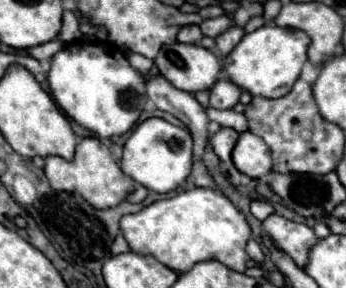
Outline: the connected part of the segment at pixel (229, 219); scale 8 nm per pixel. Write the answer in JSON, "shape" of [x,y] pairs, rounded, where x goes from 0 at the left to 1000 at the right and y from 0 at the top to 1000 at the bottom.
{"shape":[[[552,653],[494,688],[454,694],[396,743],[355,750],[344,785],[390,882],[448,889],[506,944],[540,944],[558,917],[610,896],[627,896],[685,944],[708,944],[714,931],[708,854],[725,833],[725,785],[708,743],[616,653]]]}

